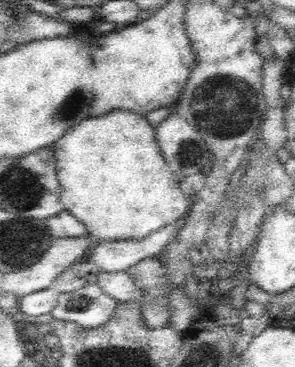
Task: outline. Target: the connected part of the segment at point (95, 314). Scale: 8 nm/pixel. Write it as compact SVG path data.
M98 283L86 284L74 292L59 294L51 314L54 319L73 322L82 328L96 328L110 320L118 303Z

